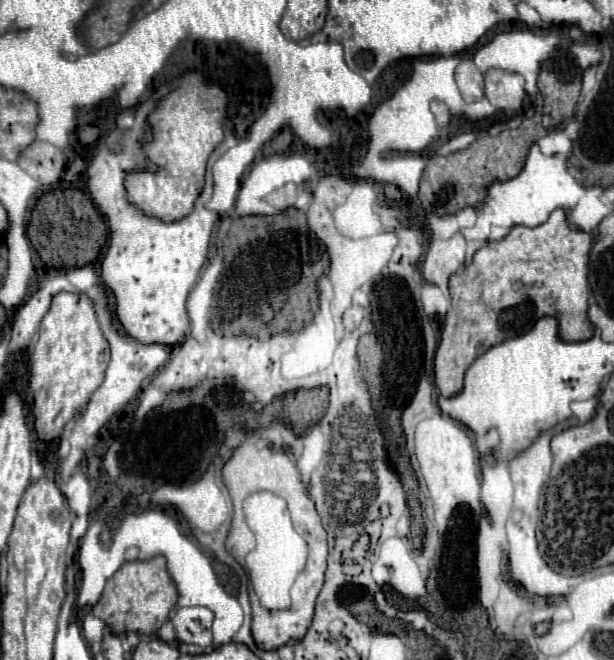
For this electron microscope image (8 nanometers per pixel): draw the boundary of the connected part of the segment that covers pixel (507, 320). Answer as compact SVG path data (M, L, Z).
M557 208L549 220L537 228L515 226L517 234L507 234L501 242L487 242L479 248L471 262L449 278L451 310L445 316L441 342L435 352L435 384L443 396L453 396L463 388L463 376L469 364L487 352L491 346L525 334L535 320L543 316L555 316L559 320L559 332L563 340L589 340L593 336L593 324L587 316L589 310L589 250L593 248L593 234L571 226L567 212Z

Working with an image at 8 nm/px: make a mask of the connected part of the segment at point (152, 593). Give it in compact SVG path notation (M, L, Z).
M155 556L149 560L125 562L115 572L115 576L107 580L103 596L95 606L97 612L93 614L99 616L115 634L137 632L141 636L151 636L169 618L173 606L177 604L177 598L177 588L167 572L167 560L163 556Z

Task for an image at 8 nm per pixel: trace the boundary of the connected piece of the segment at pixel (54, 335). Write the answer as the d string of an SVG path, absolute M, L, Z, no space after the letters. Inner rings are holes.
M59 292L53 296L51 308L45 314L39 330L39 340L31 356L31 390L33 390L33 414L35 414L35 430L37 434L51 442L59 438L65 424L73 418L75 410L81 410L89 396L95 392L95 388L101 386L103 374L109 364L109 342L105 342L105 336L101 334L101 326L95 314L93 300L83 292Z

